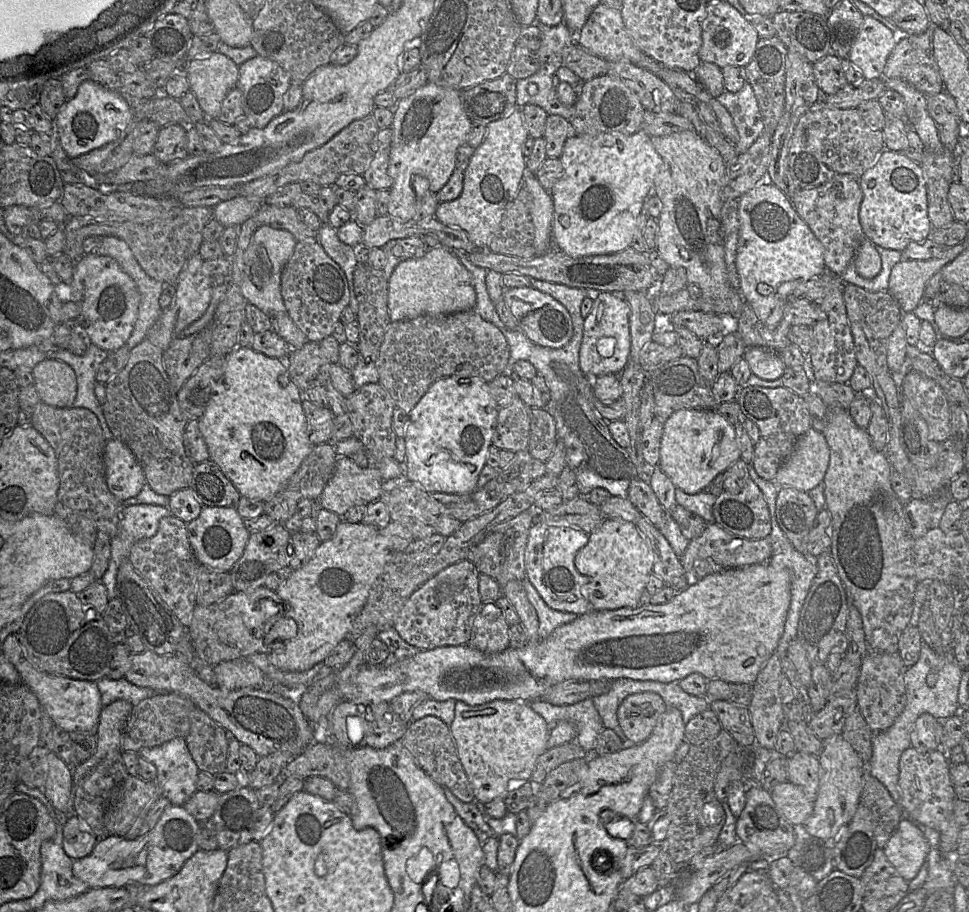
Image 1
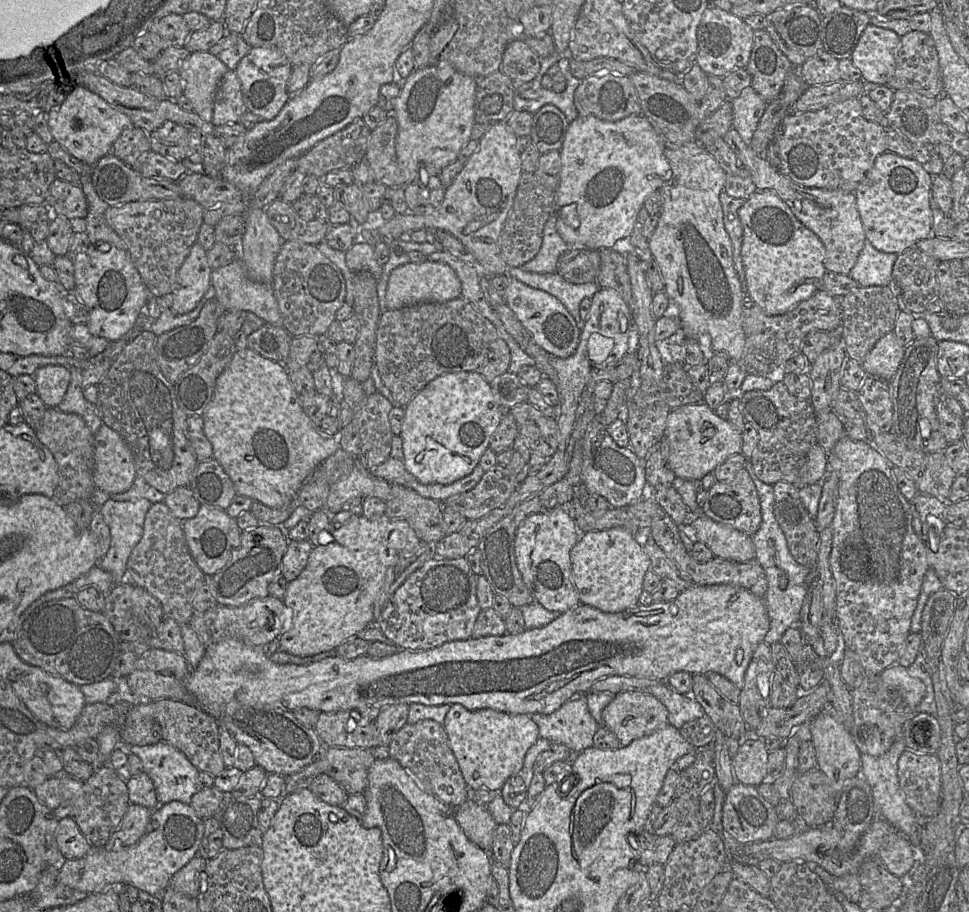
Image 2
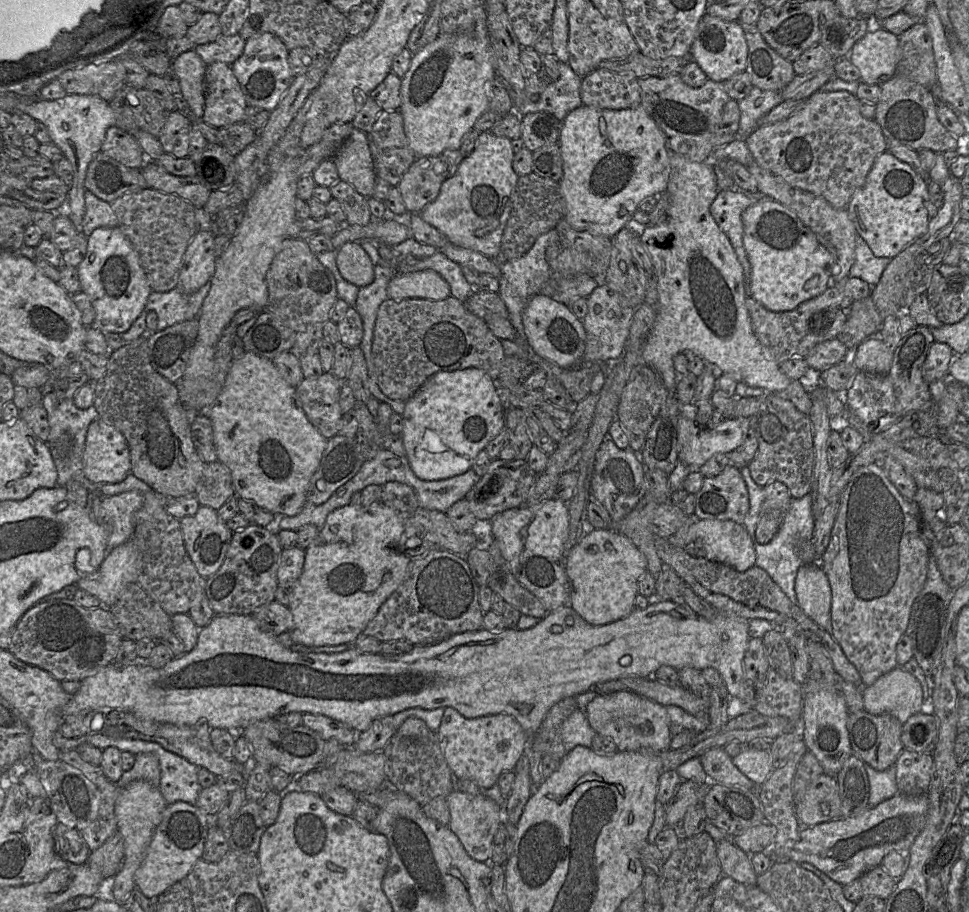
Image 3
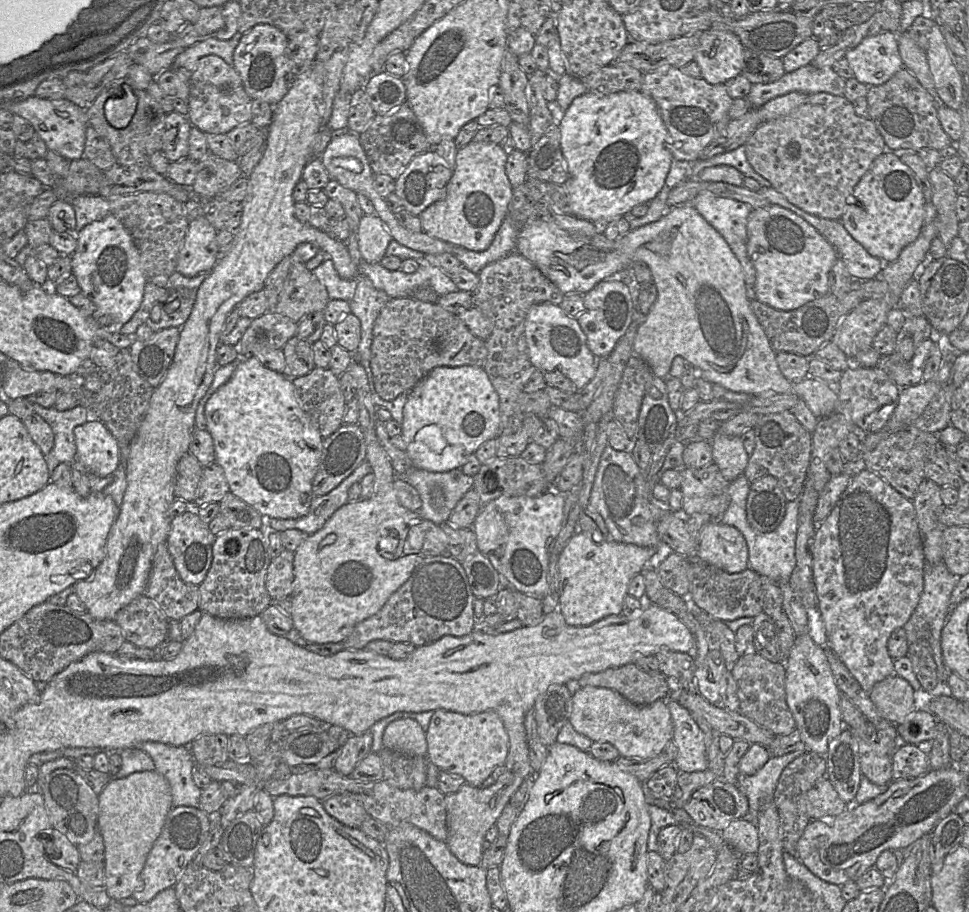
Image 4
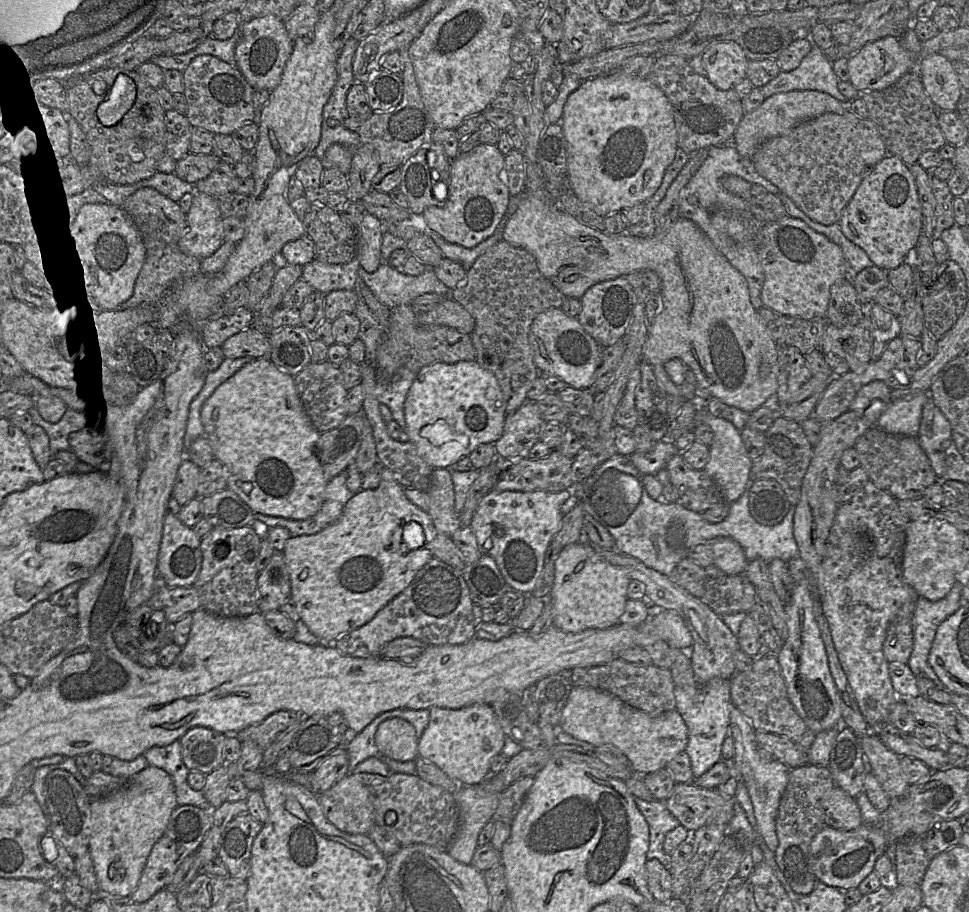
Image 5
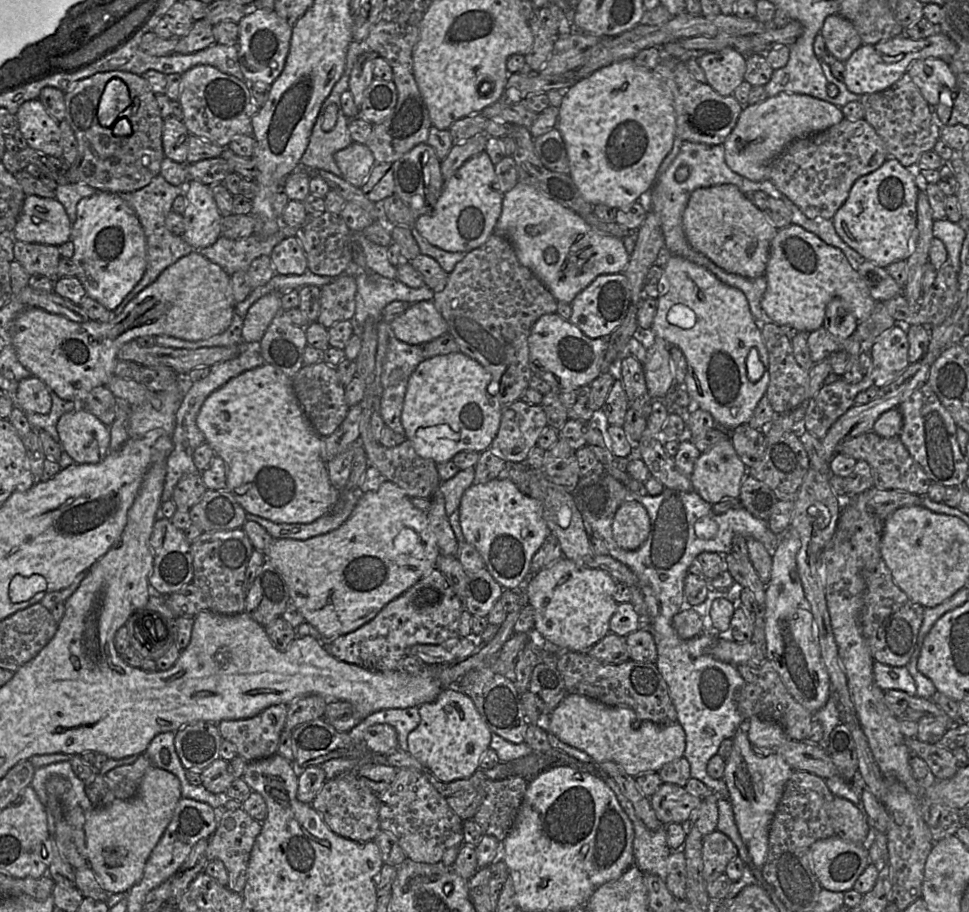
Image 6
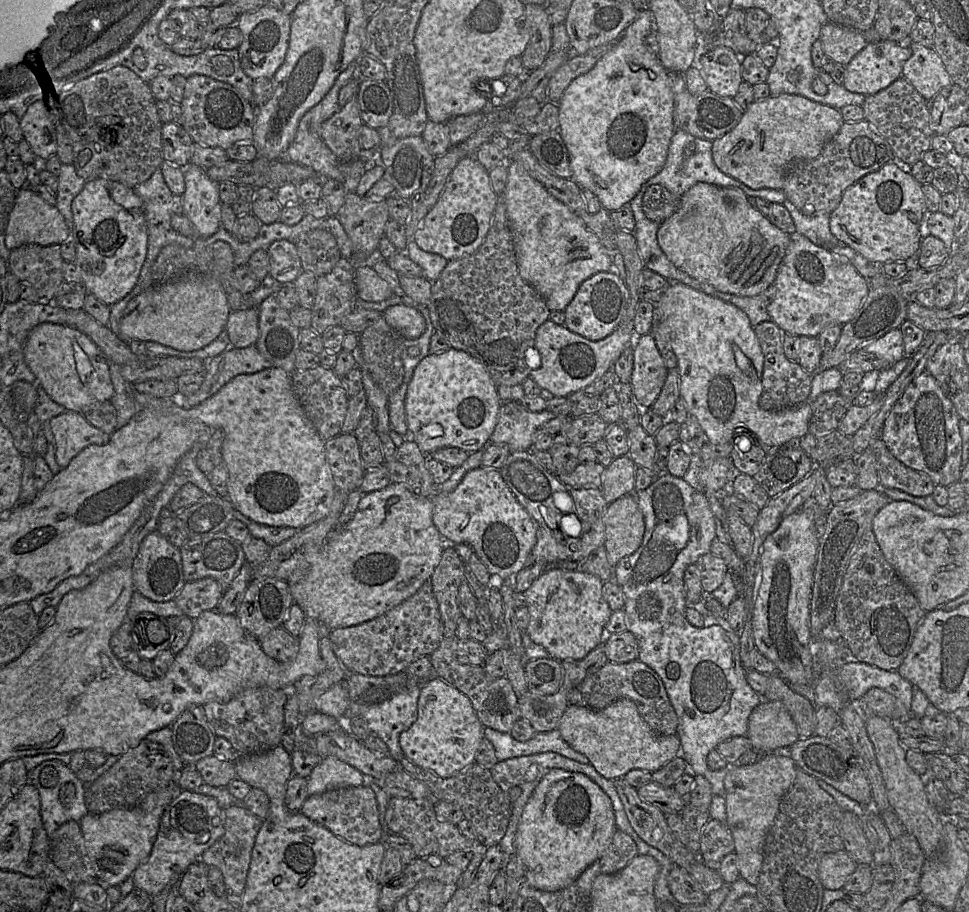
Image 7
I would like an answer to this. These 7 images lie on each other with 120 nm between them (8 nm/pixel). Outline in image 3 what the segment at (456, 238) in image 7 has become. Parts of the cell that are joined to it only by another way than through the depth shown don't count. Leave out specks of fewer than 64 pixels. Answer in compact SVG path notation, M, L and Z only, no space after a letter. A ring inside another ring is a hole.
M490 130L481 132L473 151L463 158L456 173L443 182L437 198L421 210L422 219L443 233L451 243L490 259L498 258L519 178L512 167L514 154L511 139L496 136Z

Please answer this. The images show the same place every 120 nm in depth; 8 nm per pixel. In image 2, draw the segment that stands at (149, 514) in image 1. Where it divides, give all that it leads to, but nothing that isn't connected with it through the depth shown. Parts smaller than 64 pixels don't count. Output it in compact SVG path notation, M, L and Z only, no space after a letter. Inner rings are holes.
M108 499L99 507L110 529L110 547L98 562L112 576L114 585L126 580L128 558L143 535L143 524L151 502L147 499L115 501Z

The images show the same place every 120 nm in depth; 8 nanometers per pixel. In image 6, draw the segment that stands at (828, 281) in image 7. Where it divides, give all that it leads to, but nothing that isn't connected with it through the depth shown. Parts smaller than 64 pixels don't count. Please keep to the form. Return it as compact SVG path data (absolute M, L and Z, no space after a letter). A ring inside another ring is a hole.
M795 224L779 229L772 239L764 276L767 281L761 300L764 313L777 325L789 326L798 332L813 332L822 327L826 306L834 297L845 300L859 322L871 315L876 303L867 285L840 249L826 244L815 234Z

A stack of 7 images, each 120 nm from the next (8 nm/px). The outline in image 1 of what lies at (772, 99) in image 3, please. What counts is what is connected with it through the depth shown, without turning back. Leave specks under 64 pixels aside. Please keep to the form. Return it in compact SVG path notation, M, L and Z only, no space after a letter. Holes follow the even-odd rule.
M746 82L736 93L724 90L717 99L732 117L739 134L735 148L742 154L764 132L764 120L752 86Z

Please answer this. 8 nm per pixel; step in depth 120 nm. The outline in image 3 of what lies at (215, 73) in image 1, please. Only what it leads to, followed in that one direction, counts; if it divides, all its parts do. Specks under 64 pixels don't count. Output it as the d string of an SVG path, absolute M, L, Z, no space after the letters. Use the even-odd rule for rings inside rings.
M194 50L186 51L172 60L171 68L176 73L181 92L191 108L191 117L201 119L204 113L204 81L207 64Z

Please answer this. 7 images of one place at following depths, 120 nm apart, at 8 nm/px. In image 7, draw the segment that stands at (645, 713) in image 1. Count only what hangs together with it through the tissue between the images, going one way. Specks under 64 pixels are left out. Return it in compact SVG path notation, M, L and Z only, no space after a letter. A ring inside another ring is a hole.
M627 698L618 699L602 710L569 704L557 729L574 750L589 759L600 775L613 781L633 769L655 772L680 754L678 735L655 733L640 716L635 703Z

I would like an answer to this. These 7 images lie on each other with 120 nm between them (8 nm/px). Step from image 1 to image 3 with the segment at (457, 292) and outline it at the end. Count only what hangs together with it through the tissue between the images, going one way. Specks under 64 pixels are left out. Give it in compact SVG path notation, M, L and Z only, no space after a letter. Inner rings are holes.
M427 269L397 274L388 284L389 299L443 300L451 295L448 282L436 271Z

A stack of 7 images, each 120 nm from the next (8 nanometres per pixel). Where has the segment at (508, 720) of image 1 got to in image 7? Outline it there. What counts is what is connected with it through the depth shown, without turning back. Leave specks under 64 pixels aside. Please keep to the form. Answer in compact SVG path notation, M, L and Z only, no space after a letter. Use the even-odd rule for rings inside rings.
M437 676L421 684L417 714L417 720L399 736L401 749L408 759L442 778L452 777L475 763L484 726L465 694Z

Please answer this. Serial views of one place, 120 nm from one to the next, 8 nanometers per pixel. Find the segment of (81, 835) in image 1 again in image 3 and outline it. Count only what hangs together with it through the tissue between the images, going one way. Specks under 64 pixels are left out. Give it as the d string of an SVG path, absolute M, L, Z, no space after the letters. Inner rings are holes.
M58 823L53 831L54 851L69 865L87 862L90 850L78 830Z

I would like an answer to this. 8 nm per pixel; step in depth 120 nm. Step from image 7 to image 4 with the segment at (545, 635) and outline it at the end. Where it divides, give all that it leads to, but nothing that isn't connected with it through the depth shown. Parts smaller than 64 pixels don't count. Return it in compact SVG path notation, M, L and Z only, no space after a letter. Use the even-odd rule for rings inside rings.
M575 533L558 557L559 609L568 625L589 626L622 612L630 580L650 566L655 547L605 541L595 543L585 533Z

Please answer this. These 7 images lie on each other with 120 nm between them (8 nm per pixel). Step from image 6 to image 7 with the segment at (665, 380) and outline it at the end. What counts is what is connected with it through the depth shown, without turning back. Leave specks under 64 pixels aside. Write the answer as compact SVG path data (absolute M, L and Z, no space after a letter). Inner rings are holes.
M641 335L634 349L634 366L630 384L639 406L650 408L665 383L668 368L654 337Z

